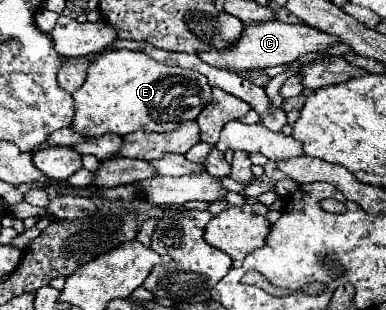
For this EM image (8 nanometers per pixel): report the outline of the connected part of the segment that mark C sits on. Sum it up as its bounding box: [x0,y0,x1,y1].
[198,21,338,71]

